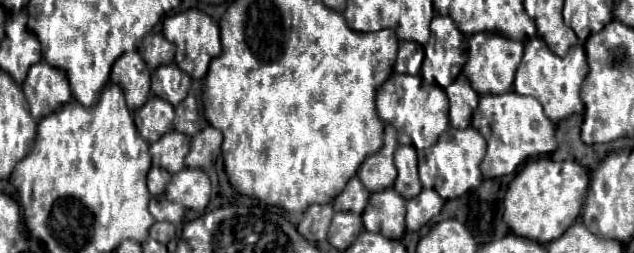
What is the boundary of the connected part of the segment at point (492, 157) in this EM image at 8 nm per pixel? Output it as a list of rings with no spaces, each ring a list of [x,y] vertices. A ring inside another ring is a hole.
[[[506,92],[500,96],[480,96],[480,106],[473,115],[471,125],[482,132],[488,142],[488,154],[482,160],[484,178],[498,178],[510,174],[528,158],[550,154],[558,146],[554,136],[554,122],[544,116],[540,102],[532,96],[520,96],[516,92]]]

